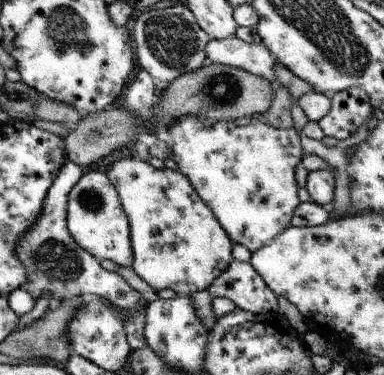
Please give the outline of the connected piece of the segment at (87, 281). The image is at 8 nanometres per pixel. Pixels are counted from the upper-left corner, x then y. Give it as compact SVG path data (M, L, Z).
M67 160L59 171L50 193L47 194L43 205L43 213L34 226L30 227L20 239L16 247L16 255L20 263L26 267L28 281L22 289L28 291L36 302L43 294L49 293L52 303L57 305L64 299L78 296L99 296L112 301L116 307L125 311L145 311L149 304L140 292L134 290L118 273L108 271L100 265L100 261L88 251L84 251L76 243L67 227L67 203L69 193L74 184L82 177L82 168Z

